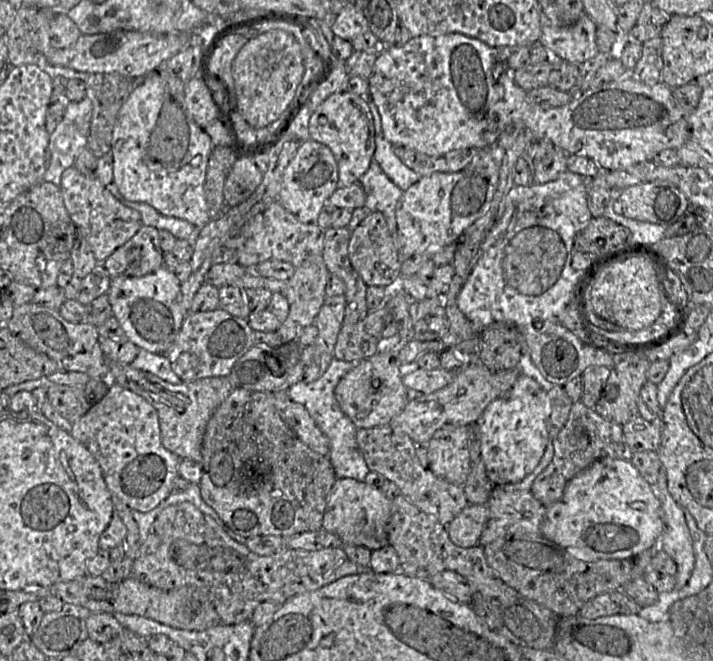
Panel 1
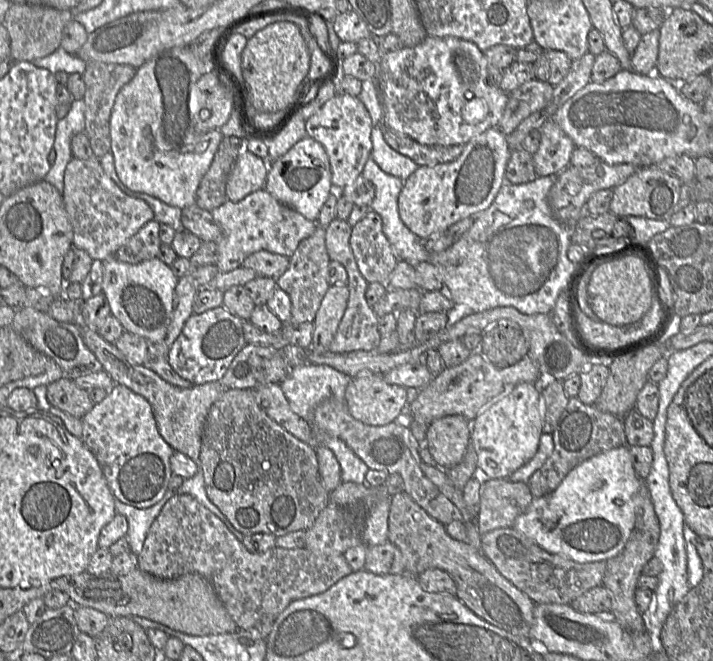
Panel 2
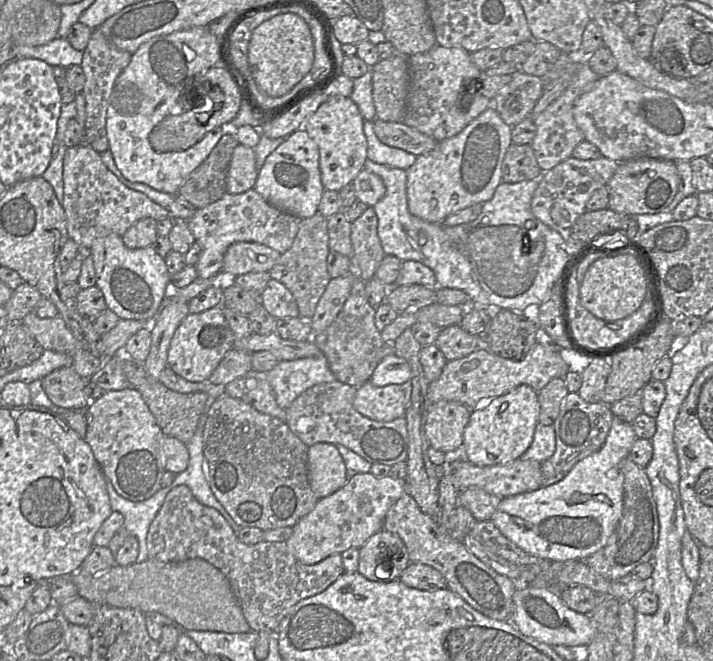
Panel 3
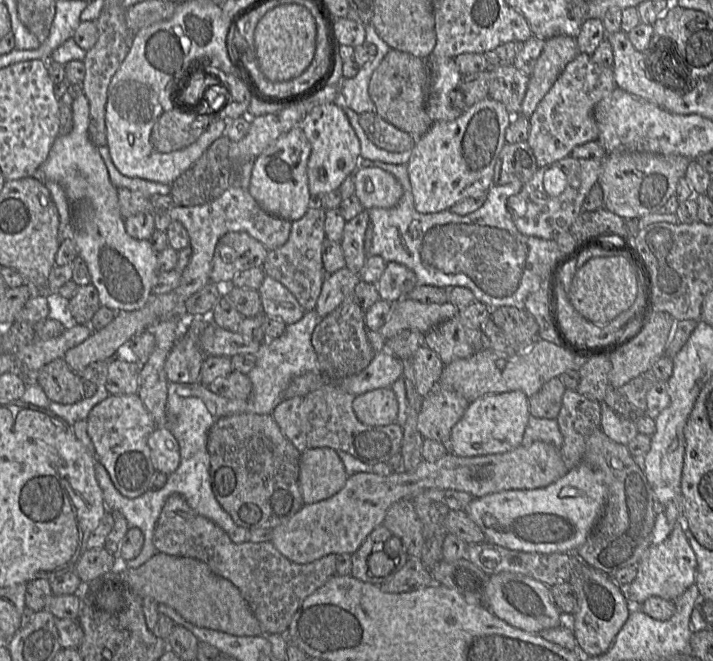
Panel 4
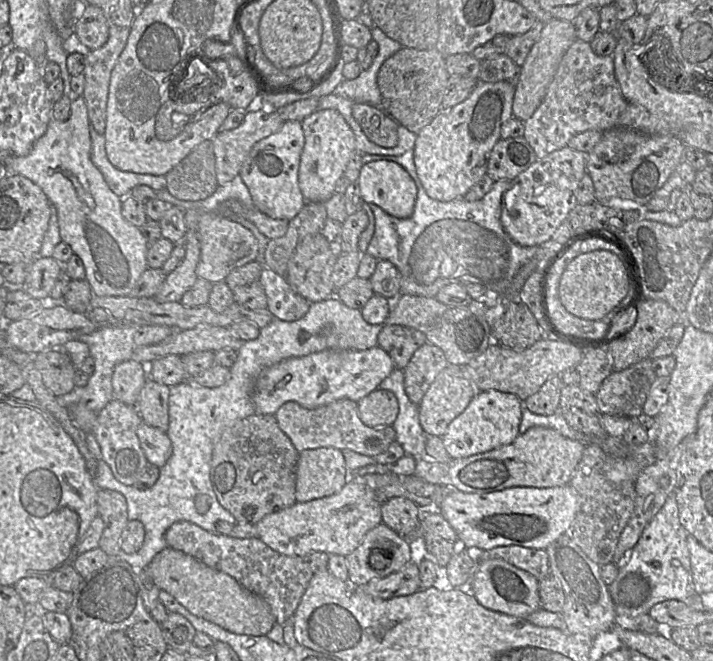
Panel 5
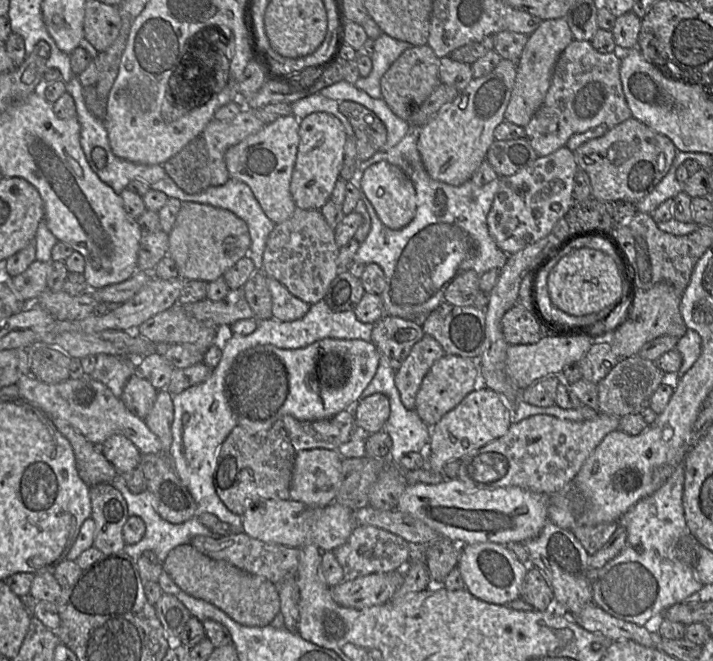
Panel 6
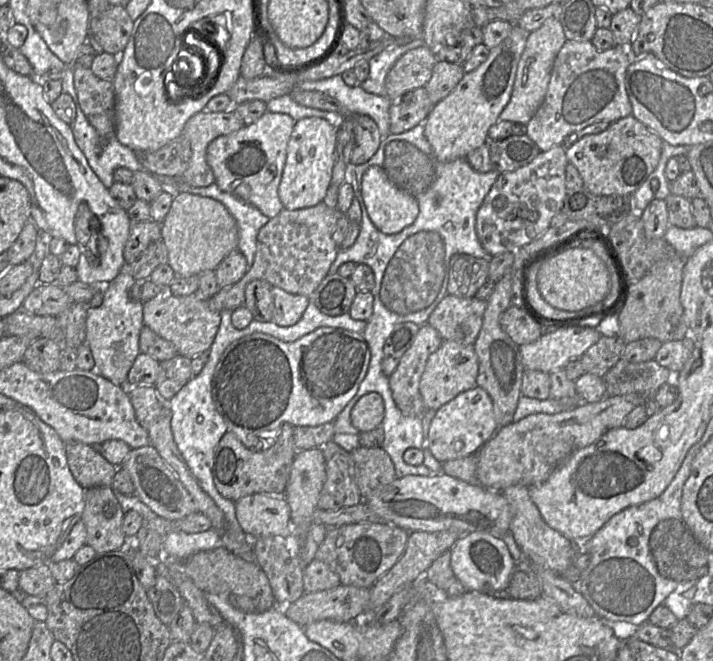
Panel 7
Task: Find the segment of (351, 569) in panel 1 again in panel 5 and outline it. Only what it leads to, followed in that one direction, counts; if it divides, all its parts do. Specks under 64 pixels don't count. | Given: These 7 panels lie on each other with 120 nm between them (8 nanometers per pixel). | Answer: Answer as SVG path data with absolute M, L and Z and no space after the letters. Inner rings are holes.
M188 521L172 524L165 533L165 540L167 548L181 551L210 568L228 574L242 587L263 598L269 604L276 624L283 626L292 619L313 576L328 570L328 553L286 556L271 549L258 537L240 539L214 535Z

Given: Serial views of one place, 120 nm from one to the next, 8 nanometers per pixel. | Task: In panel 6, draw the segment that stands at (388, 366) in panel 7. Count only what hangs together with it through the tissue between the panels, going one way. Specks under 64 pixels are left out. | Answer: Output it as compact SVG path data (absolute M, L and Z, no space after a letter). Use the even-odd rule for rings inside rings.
M384 315L374 324L371 341L397 371L412 347L425 335L422 323Z

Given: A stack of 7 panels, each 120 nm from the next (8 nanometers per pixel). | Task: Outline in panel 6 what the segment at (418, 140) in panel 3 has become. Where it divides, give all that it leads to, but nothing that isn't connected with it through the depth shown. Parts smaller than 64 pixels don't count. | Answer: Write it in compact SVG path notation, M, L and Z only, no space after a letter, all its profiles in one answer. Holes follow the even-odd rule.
M340 101L339 110L353 127L359 162L368 160L387 141L385 124L373 111L353 101Z

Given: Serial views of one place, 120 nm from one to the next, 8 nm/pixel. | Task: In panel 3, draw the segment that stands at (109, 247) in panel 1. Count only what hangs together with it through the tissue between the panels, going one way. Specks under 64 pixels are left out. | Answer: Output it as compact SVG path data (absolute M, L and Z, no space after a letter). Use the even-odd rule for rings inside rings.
M87 143L67 148L63 160L63 208L67 220L69 238L75 241L81 251L89 251L92 244L110 234L123 236L136 222L144 218L161 220L172 217L168 208L152 201L144 193L128 188L103 163L99 152Z

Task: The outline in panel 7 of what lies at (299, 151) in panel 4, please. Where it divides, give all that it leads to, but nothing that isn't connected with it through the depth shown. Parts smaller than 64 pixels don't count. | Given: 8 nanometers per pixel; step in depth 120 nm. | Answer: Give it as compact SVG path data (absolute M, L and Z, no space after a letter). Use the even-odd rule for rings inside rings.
M266 111L255 123L214 139L207 147L206 161L214 174L215 184L252 204L270 219L277 216L284 209L278 188L295 123L288 114Z

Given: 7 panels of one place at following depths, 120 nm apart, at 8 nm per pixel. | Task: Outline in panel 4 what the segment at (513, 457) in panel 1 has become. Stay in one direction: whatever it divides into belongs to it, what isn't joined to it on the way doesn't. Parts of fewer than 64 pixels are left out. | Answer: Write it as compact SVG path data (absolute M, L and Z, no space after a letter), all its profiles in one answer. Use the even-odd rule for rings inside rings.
M520 390L483 395L469 403L462 418L452 428L450 452L459 457L505 453L521 445L530 416L529 397Z

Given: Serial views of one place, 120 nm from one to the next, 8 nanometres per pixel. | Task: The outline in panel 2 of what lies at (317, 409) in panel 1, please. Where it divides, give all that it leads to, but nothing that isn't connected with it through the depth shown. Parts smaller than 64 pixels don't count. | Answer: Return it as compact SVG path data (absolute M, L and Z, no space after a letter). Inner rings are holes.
M306 363L291 368L289 376L280 383L289 405L294 413L306 421L312 421L312 416L318 404L329 398L345 401L345 390L351 377L328 365ZM339 438L325 439L324 444L335 455L340 468L342 482L363 484L366 481L367 465Z

